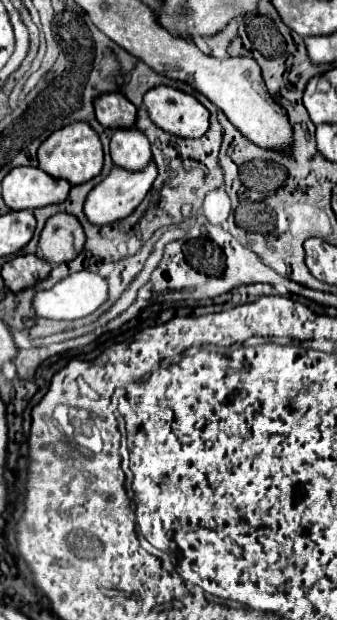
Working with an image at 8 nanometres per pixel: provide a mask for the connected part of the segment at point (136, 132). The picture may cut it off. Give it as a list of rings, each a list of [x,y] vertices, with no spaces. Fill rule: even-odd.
[[[138,127],[116,129],[110,141],[112,161],[128,171],[140,171],[152,159],[150,141]]]

